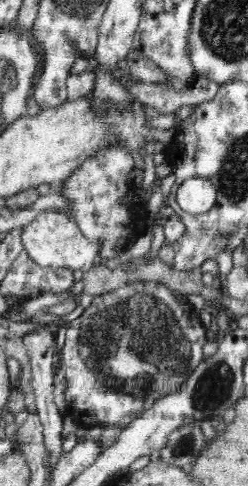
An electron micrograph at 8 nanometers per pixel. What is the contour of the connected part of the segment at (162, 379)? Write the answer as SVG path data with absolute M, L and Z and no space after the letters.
M134 282L134 284L128 284L124 288L96 295L93 302L86 308L80 318L76 318L69 325L65 334L66 338L63 350L66 388L64 395L66 396L68 414L72 416L73 421L78 426L85 428L96 426L96 424L105 426L116 423L120 423L125 427L135 418L138 418L144 409L150 408L150 404L154 404L154 401L158 400L159 397L175 394L182 381L196 368L200 359L204 357L204 344L206 344L208 336L206 336L206 328L202 324L199 313L187 300L174 299L172 292L168 288L152 284L151 282Z

